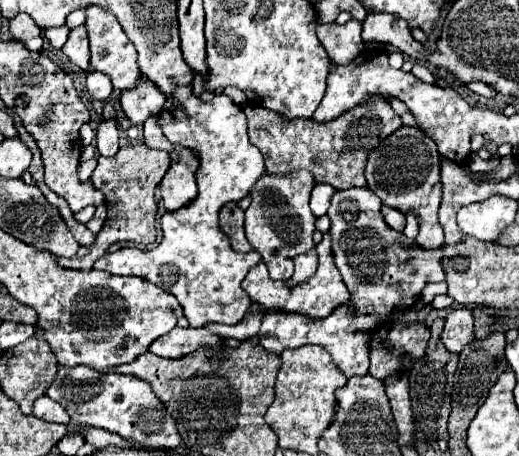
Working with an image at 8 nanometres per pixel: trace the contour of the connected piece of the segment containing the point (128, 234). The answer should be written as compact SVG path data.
M145 144L121 148L115 158L103 158L99 156L99 164L93 170L91 182L97 190L105 194L105 206L107 206L107 220L101 228L97 240L89 248L79 248L79 252L69 260L59 260L57 264L61 268L73 268L73 270L85 270L89 272L93 268L93 262L101 258L107 248L115 242L137 242L137 244L153 244L157 238L155 230L155 216L157 216L157 204L155 204L155 188L163 180L165 172L169 170L171 160L169 154L163 150L153 150Z

